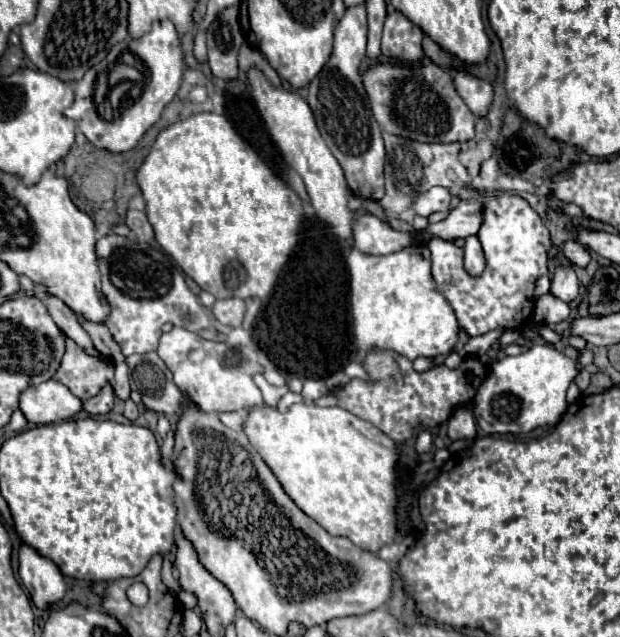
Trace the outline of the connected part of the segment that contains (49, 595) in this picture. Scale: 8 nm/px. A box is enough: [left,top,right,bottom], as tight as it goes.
[18,544,64,608]

